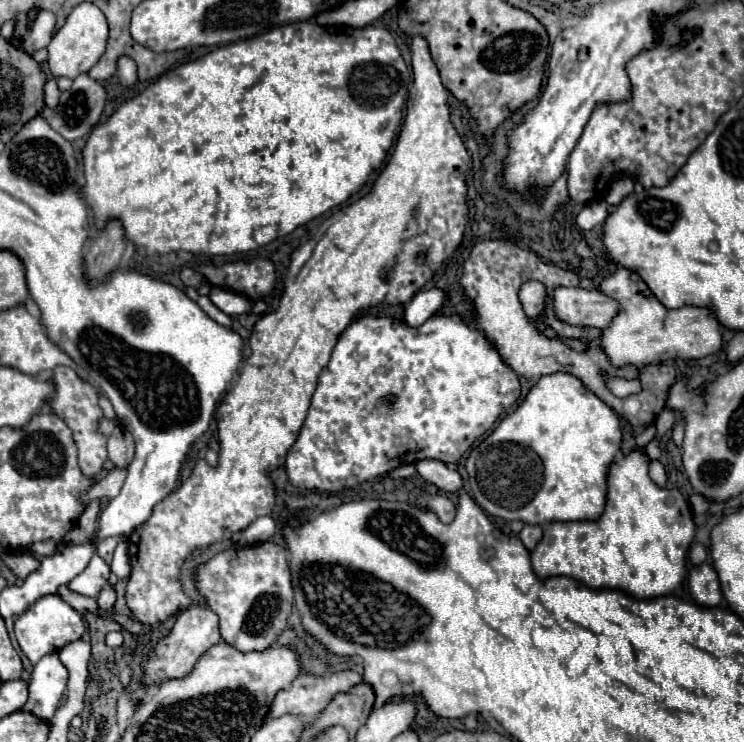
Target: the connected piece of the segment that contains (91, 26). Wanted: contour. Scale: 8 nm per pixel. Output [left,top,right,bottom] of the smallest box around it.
[48,2,108,78]

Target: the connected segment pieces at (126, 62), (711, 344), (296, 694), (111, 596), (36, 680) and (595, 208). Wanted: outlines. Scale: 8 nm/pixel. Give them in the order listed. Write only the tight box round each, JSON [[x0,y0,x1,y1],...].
[[116,56,138,86],[600,268,722,366],[266,670,362,720],[98,586,116,612],[22,652,68,722],[576,200,608,230]]

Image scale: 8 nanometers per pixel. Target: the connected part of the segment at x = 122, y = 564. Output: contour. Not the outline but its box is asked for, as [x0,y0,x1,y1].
[112,542,130,580]

